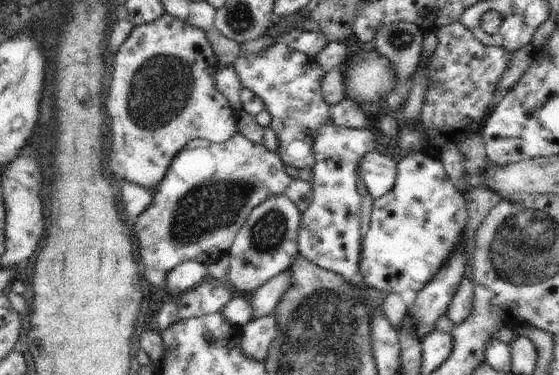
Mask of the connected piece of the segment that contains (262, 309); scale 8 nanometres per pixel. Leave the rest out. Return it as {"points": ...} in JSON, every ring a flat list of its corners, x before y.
{"points":[[290,271,279,273,250,296,249,302,253,309,251,320,257,320,273,313,283,291,291,284,290,276]]}

